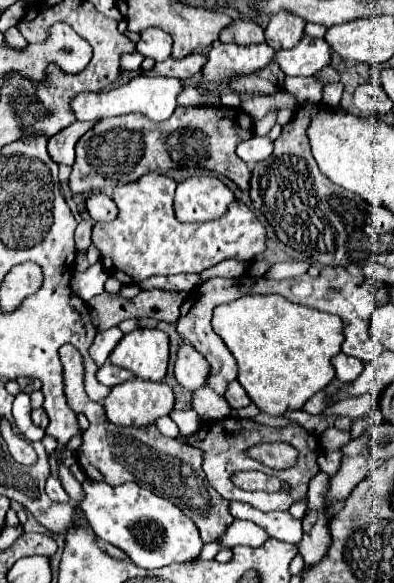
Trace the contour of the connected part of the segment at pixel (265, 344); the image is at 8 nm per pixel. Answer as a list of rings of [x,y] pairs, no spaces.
[[[247,294],[215,308],[213,330],[237,360],[239,384],[265,414],[281,416],[287,410],[299,410],[335,378],[331,358],[343,344],[339,316],[293,304],[279,294]]]

